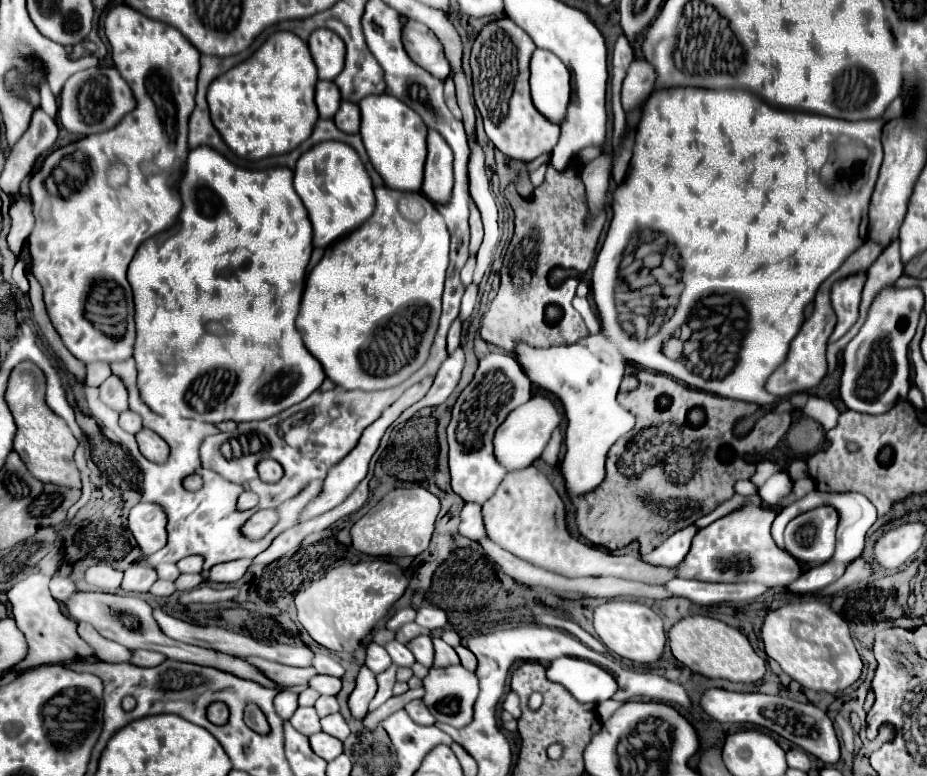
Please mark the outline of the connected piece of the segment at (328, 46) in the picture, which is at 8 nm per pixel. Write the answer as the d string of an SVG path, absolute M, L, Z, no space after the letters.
M316 29L308 39L308 47L312 59L318 67L318 79L334 79L342 71L342 57L346 49L342 49L342 41L338 41L336 33L330 29Z

